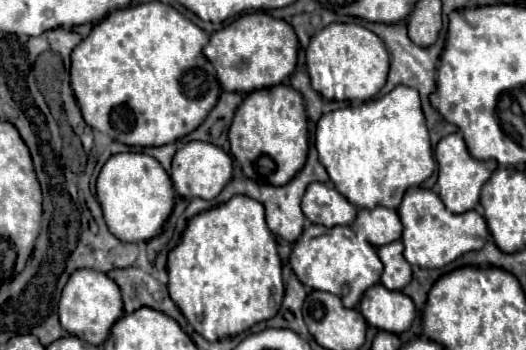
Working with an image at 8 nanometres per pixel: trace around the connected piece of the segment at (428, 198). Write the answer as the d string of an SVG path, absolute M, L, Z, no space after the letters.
M411 187L403 195L397 213L403 223L403 237L401 237L405 245L403 255L411 265L427 269L443 267L467 251L481 249L489 237L487 223L477 211L471 209L465 213L451 213L449 209L445 209L441 197L431 189Z

